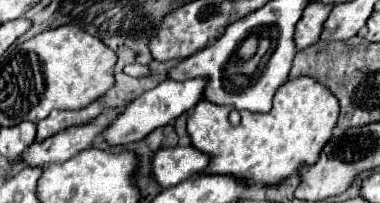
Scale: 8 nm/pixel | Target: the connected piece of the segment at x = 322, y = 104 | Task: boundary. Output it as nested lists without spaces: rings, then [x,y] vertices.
[[[298,76],[292,80],[286,80],[284,86],[274,94],[274,106],[268,114],[252,114],[248,110],[242,110],[242,122],[240,126],[230,126],[228,112],[230,106],[214,104],[208,100],[200,100],[194,108],[194,112],[188,118],[188,134],[192,138],[192,146],[200,152],[208,152],[212,156],[210,166],[206,168],[206,174],[232,174],[238,178],[244,178],[248,184],[278,184],[284,178],[288,178],[292,172],[296,172],[302,164],[314,164],[318,160],[318,154],[326,140],[332,138],[332,130],[336,126],[338,114],[340,114],[340,102],[336,94],[326,88],[322,82],[318,82],[312,76]]]

